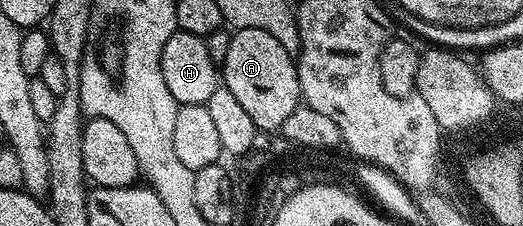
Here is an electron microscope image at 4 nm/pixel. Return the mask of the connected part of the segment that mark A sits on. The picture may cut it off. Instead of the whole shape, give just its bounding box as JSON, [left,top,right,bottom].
[221,27,301,131]

